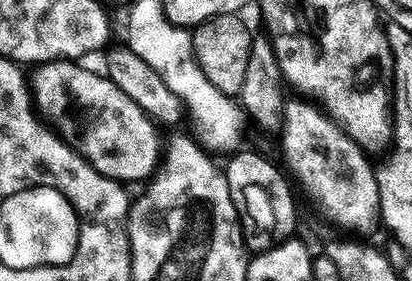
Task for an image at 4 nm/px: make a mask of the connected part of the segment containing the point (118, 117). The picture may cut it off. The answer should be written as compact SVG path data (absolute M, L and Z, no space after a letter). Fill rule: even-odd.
M75 60L41 62L32 70L29 95L34 109L47 117L64 139L71 140L75 134L74 149L94 170L119 184L142 183L155 172L161 142L147 130L153 126L152 119L113 80L86 70Z

